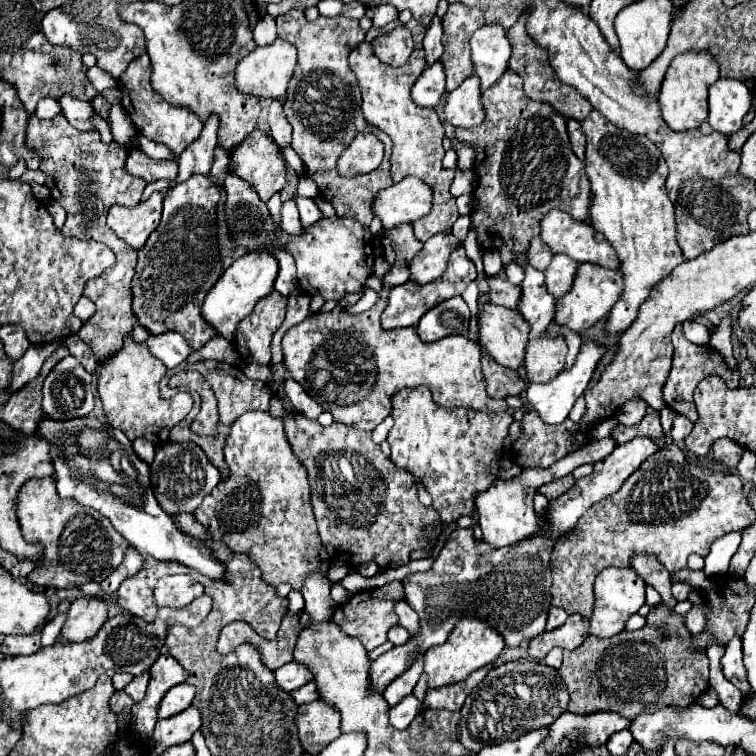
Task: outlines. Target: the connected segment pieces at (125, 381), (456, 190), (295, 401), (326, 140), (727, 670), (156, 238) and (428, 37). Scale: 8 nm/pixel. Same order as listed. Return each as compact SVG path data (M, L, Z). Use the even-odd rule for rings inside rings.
M125 336L123 348L105 362L105 368L99 372L99 396L103 400L103 410L107 422L113 428L125 432L129 440L145 438L149 442L163 444L169 440L169 432L179 424L193 407L193 399L186 392L179 392L169 400L159 394L159 382L167 374L165 364L155 356L145 352L143 344L135 344Z
M455 168L455 178L451 184L451 194L453 196L461 196L461 194L469 194L477 188L477 178L473 170L461 170Z
M285 380L285 394L299 414L303 414L309 420L317 420L317 416L321 414L321 406L313 398L309 398L309 394L295 380Z
M289 10L287 14L281 14L275 20L277 20L277 36L293 44L299 54L295 72L289 80L289 88L283 98L285 118L293 126L291 146L301 156L305 164L305 174L317 184L321 198L333 204L337 216L355 218L361 224L369 226L373 220L373 212L369 208L373 196L379 190L391 186L393 182L389 176L391 140L385 132L373 130L371 124L365 122L361 114L361 94L357 78L353 76L347 64L349 52L363 42L365 34L361 32L357 20L345 16L337 18L319 16L315 22L307 22L301 10ZM359 132L375 134L385 146L385 158L381 166L369 174L343 178L337 172L337 160Z
M733 636L729 640L725 656L721 658L721 668L723 668L725 678L729 682L733 682L743 692L743 696L747 696L751 692L747 672L743 666L743 650L741 650L741 638L739 636Z
M191 176L189 180L177 184L165 194L163 200L163 218L157 230L149 236L145 248L139 250L139 260L135 268L135 276L131 280L133 290L133 314L137 322L149 334L163 334L163 332L179 332L185 336L193 350L199 350L207 340L215 336L215 332L205 324L201 318L201 304L209 288L217 282L223 268L219 264L217 254L217 240L215 240L215 206L219 202L219 188L207 176Z
M433 16L427 32L425 32L425 38L423 38L423 48L425 48L425 54L427 54L427 64L433 64L441 58L443 54L443 44L441 44L441 36L443 36L443 24L441 24L441 18L439 16Z

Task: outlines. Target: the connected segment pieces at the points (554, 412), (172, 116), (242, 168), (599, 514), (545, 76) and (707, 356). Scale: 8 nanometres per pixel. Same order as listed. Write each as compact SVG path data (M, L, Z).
M587 342L587 344L581 346L581 352L577 354L573 368L561 372L561 374L559 374L555 380L551 380L549 384L529 384L529 388L527 388L527 400L529 400L531 408L539 414L539 418L541 418L545 424L561 424L561 422L569 416L569 412L571 412L571 408L575 406L577 398L585 392L585 388L587 388L587 384L589 384L589 380L591 380L591 374L593 374L593 370L595 370L599 358L603 356L603 352L605 352L605 350L603 350L599 344Z
M147 54L137 56L119 78L119 88L123 92L121 106L133 118L133 124L141 134L151 138L153 142L165 144L173 152L173 156L179 156L191 142L195 142L199 138L199 134L203 130L203 124L197 120L197 116L193 116L193 112L189 112L185 108L173 108L171 104L165 104L165 100L161 100L161 96L157 96L157 92L151 88L149 78L151 78L149 56Z
M253 130L231 154L229 172L249 182L261 200L269 200L285 186L285 164L279 148L261 130Z
M673 442L665 444L659 452L649 456L645 464L641 464L623 486L605 500L593 504L575 524L575 530L563 534L553 548L551 554L551 574L553 574L553 606L563 608L567 614L593 614L593 580L597 572L603 568L629 568L633 556L655 556L671 574L683 570L687 566L689 554L707 556L713 540L733 532L743 530L755 522L755 512L747 502L743 482L735 474L725 474L709 468L699 468L687 462L681 448Z
M521 14L517 24L513 28L507 30L507 38L509 38L509 44L513 48L513 54L509 58L509 70L513 70L515 74L519 74L523 78L523 90L525 94L531 98L531 100L539 100L539 102L547 102L551 104L557 112L561 112L565 118L575 118L575 120L585 120L593 106L589 104L589 100L585 100L573 86L569 84L563 84L559 78L557 78L557 72L553 70L553 66L549 64L549 54L545 48L541 48L539 44L533 42L533 38L527 34L525 30L525 20L527 20L527 14Z
M681 324L675 326L673 334L671 334L671 340L673 340L673 348L675 348L675 354L673 354L673 366L671 366L671 372L669 372L669 378L663 386L663 400L665 404L675 410L677 414L685 414L691 422L697 420L697 410L695 410L695 402L693 402L693 390L695 386L709 374L715 374L719 376L727 388L737 388L739 386L739 372L737 368L735 370L729 370L725 364L723 364L723 358L711 348L711 346L697 346L693 342L689 342L685 336L683 336L683 330L681 330Z

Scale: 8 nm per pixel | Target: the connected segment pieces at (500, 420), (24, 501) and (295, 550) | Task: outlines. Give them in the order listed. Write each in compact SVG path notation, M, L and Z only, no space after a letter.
M425 386L401 388L391 398L393 428L387 436L391 444L391 460L407 468L413 476L423 478L427 492L433 498L433 508L443 524L455 522L459 516L473 514L473 496L497 480L497 460L503 454L503 440L513 422L509 412L489 414L467 408L441 408L431 400Z
M51 476L27 480L17 496L17 516L21 532L29 542L41 542L45 552L43 568L37 572L37 586L79 588L85 582L105 580L125 558L129 544L99 512L73 500L61 500Z
M247 412L231 424L231 432L223 448L225 462L229 466L229 476L221 480L203 500L203 504L193 512L199 524L203 524L213 542L225 544L231 552L245 552L257 560L263 572L263 580L277 588L279 584L291 584L293 590L301 590L309 574L327 574L331 566L329 554L323 550L323 542L317 534L313 510L309 504L309 480L307 472L293 456L289 442L283 434L281 420L269 416L267 412Z

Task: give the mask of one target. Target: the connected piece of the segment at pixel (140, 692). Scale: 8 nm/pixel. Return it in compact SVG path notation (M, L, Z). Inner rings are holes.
M143 672L143 676L135 676L135 678L125 686L125 692L127 692L135 702L139 702L139 700L145 696L147 682L149 682L149 672Z

